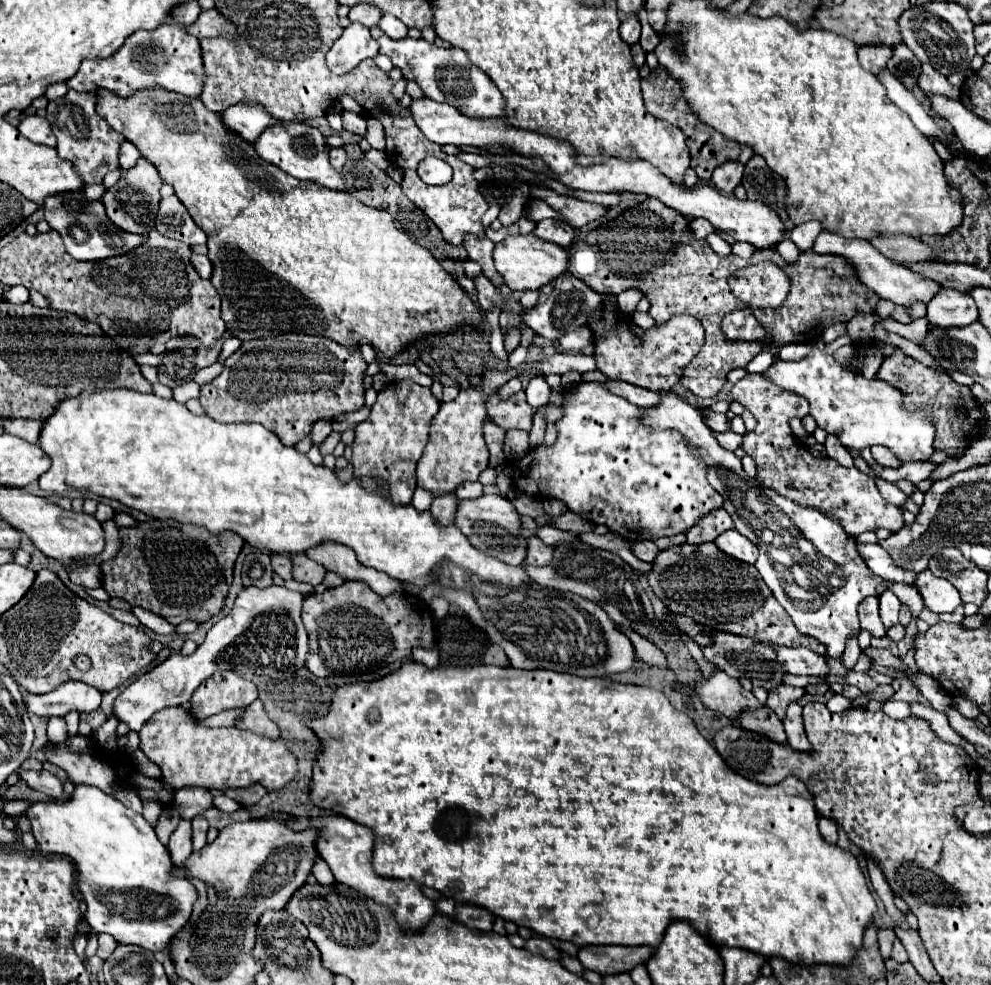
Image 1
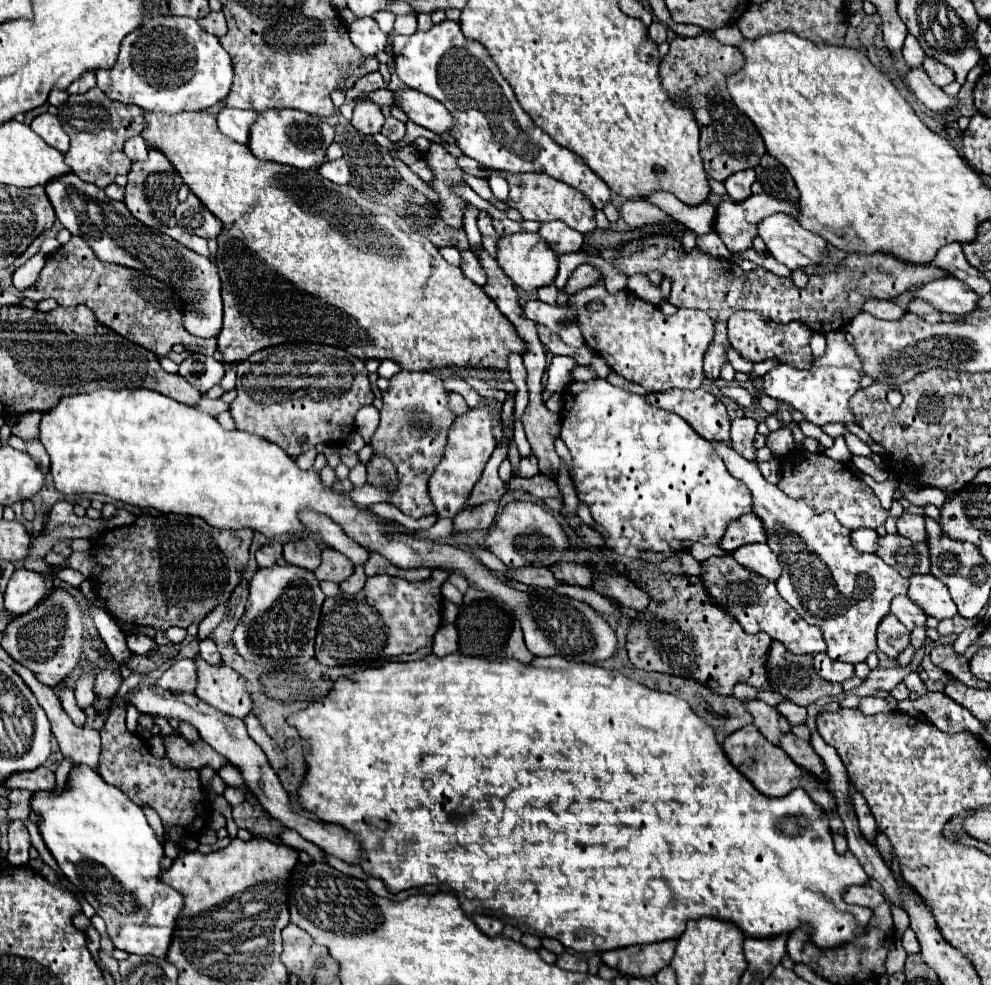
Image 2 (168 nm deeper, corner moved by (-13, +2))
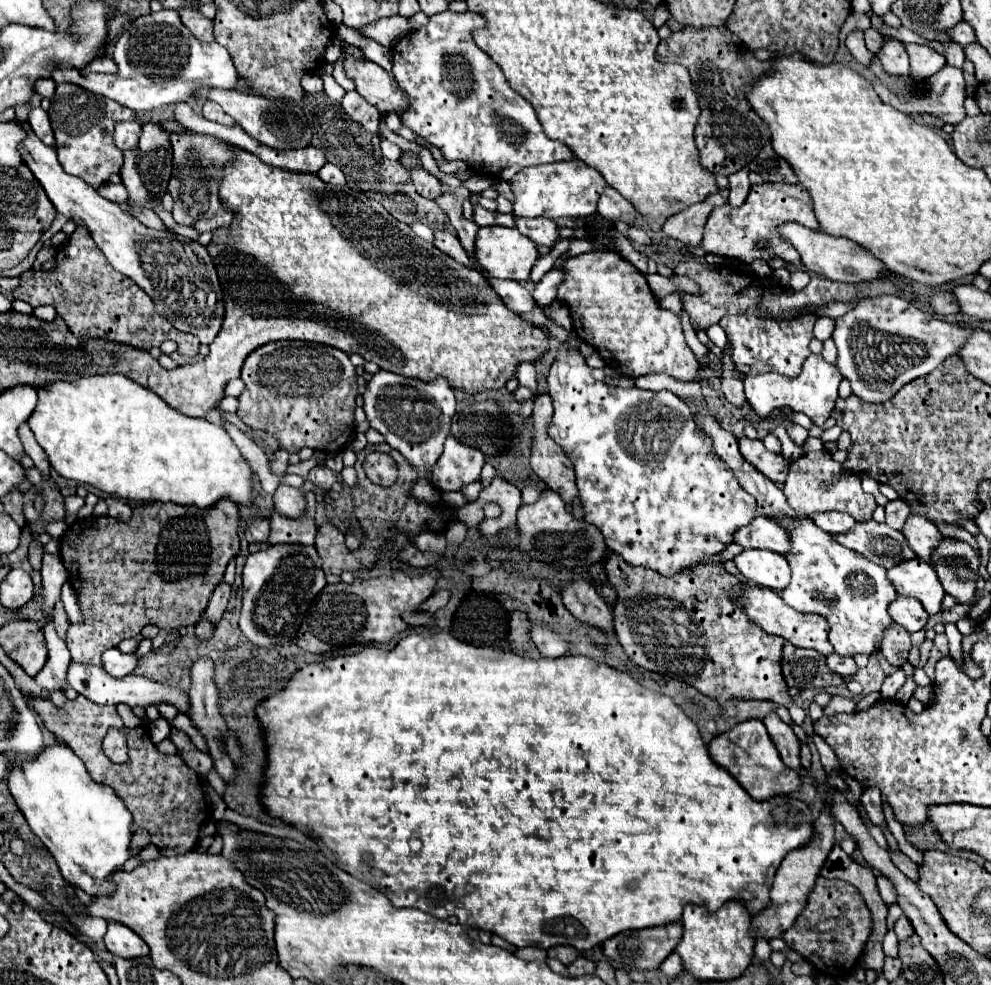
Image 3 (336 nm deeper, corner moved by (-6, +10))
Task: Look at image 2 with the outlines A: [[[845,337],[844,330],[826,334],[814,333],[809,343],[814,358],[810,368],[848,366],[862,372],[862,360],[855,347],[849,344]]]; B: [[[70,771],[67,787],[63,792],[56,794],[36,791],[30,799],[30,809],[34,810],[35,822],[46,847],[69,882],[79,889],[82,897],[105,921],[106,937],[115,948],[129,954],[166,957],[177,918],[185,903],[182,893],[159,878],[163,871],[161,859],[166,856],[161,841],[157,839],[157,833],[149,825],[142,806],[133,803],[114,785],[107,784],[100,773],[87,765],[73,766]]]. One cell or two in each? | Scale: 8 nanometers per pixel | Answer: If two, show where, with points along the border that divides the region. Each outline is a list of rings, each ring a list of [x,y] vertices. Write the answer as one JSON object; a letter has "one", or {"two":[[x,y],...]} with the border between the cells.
{"A":{"two":[[824,334],[824,353],[814,358]]},"B":"one"}

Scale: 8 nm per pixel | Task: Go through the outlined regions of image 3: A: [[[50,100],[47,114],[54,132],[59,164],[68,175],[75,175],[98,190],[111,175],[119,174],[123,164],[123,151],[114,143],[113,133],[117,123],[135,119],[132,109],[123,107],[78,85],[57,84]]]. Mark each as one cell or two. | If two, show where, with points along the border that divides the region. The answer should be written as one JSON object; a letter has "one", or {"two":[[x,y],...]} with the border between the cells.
{"A":"one"}

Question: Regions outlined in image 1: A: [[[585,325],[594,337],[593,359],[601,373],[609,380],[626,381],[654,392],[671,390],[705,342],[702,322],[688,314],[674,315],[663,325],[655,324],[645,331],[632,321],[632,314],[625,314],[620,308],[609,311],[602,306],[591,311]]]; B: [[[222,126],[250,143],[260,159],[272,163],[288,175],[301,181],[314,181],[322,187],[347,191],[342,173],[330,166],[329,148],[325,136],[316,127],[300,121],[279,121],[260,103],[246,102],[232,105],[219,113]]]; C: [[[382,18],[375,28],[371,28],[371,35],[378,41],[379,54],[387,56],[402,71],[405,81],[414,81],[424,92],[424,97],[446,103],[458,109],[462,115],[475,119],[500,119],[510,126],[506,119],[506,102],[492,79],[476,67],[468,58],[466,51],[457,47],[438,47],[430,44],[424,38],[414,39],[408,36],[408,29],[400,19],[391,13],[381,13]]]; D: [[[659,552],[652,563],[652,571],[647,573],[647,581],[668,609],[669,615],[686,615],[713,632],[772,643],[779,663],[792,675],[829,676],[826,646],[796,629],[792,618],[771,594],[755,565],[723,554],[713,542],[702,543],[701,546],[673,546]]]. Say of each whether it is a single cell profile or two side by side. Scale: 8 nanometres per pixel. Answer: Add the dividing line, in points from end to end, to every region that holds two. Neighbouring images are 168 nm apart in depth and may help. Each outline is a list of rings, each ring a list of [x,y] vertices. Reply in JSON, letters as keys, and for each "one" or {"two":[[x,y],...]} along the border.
{"A":"one","B":{"two":[[279,121],[269,124],[251,144]]},"C":{"two":[[376,26],[392,38],[407,36]]},"D":{"two":[[774,647],[776,645],[787,647],[805,646],[824,655]]}}

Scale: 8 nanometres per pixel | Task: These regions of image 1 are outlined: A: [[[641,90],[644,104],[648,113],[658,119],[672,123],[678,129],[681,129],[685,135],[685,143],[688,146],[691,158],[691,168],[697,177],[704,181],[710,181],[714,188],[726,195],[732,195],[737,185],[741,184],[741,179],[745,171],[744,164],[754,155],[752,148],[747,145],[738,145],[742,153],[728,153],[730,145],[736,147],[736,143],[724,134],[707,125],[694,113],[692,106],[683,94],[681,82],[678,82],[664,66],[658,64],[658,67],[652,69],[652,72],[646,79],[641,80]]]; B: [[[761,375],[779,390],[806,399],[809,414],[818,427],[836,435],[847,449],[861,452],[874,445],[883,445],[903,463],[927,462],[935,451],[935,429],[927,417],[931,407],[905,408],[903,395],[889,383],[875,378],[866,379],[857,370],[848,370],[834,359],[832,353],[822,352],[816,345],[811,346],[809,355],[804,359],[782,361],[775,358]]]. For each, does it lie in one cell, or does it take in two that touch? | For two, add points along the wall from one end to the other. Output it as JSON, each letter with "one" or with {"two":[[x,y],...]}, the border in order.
{"A":{"two":[[743,164],[734,160],[723,162],[712,172],[711,179]]},"B":"one"}

